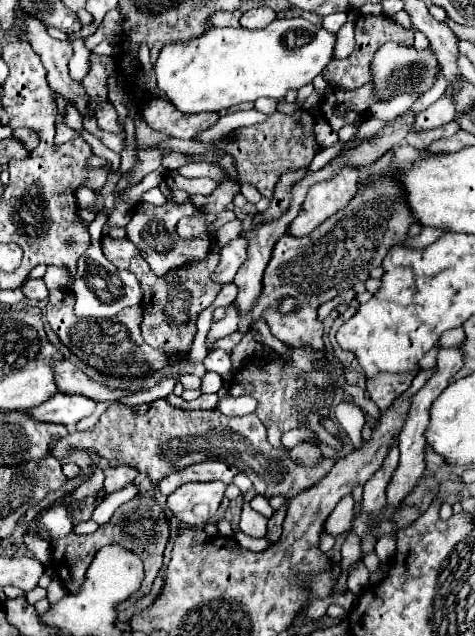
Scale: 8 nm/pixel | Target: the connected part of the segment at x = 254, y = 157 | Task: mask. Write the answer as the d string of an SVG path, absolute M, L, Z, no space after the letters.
M297 111L293 115L283 115L283 113L273 113L265 123L253 125L253 127L241 127L235 129L233 135L217 137L213 143L215 151L213 153L203 153L203 155L189 155L191 161L195 163L211 163L219 165L221 157L229 153L233 157L235 171L239 175L239 183L249 183L259 189L263 197L271 197L277 179L289 171L291 167L307 167L315 153L319 151L319 145L313 135L313 125L315 119L307 111Z

